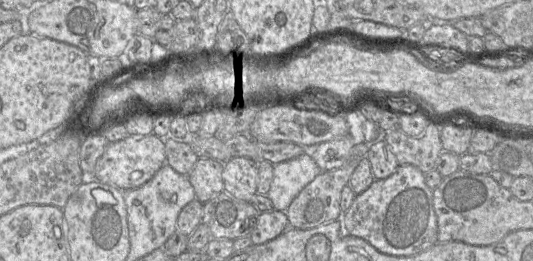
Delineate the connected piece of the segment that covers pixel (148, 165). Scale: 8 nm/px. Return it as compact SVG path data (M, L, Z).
M154 133L145 136L131 136L109 143L98 159L92 178L112 185L119 190L132 190L143 186L166 163L165 140Z

